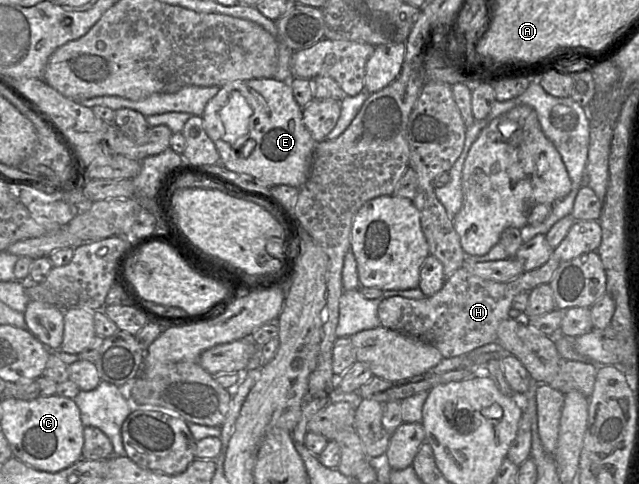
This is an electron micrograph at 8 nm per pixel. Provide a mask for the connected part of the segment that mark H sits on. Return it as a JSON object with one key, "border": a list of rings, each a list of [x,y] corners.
{"border":[[[575,221],[542,266],[508,282],[482,279],[461,267],[446,279],[443,287],[433,296],[420,300],[393,296],[383,300],[378,307],[381,326],[433,345],[444,358],[466,355],[476,348],[497,342],[498,327],[509,318],[509,310],[516,295],[530,292],[541,284],[548,284],[560,264],[584,253],[597,251],[601,239],[602,229],[598,221]]]}

